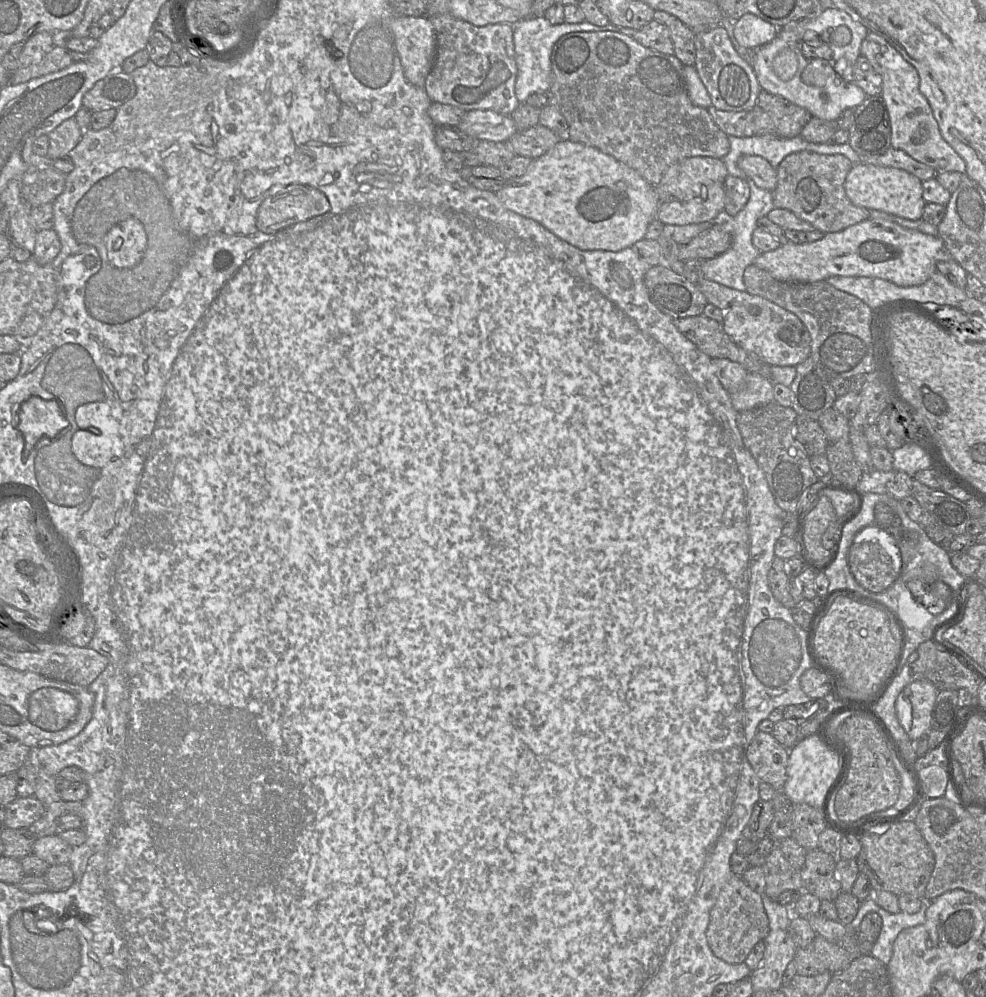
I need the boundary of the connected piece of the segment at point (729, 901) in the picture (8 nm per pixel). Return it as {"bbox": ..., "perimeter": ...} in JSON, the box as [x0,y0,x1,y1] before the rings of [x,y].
{"bbox":[706,875,769,964],"perimeter":[[[732,875],[710,912],[706,931],[710,950],[714,956],[728,964],[740,964],[745,962],[752,948],[763,941],[769,932],[769,920],[761,895],[752,890],[741,876]]]}

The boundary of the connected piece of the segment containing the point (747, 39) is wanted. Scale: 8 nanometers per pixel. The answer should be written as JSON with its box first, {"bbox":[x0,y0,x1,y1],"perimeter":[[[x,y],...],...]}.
{"bbox":[734,13,777,48],"perimeter":[[[746,13],[735,21],[734,36],[746,48],[759,48],[772,41],[777,33],[777,26],[752,13]]]}

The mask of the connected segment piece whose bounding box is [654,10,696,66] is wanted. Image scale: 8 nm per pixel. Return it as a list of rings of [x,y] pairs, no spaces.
[[[655,11],[654,19],[668,27],[674,44],[674,55],[684,66],[695,66],[696,48],[693,30],[676,16],[665,11]]]

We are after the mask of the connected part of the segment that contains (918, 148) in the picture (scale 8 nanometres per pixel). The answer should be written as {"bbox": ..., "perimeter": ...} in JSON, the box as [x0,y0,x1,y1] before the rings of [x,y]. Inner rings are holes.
{"bbox":[861,31,965,174],"perimeter":[[[869,31],[861,43],[861,55],[866,57],[872,67],[882,77],[881,95],[886,103],[892,129],[891,146],[905,151],[913,159],[932,167],[936,174],[946,171],[965,173],[964,159],[942,137],[938,123],[933,115],[931,106],[919,89],[919,75],[914,66],[907,62],[888,41],[875,32]]]}

